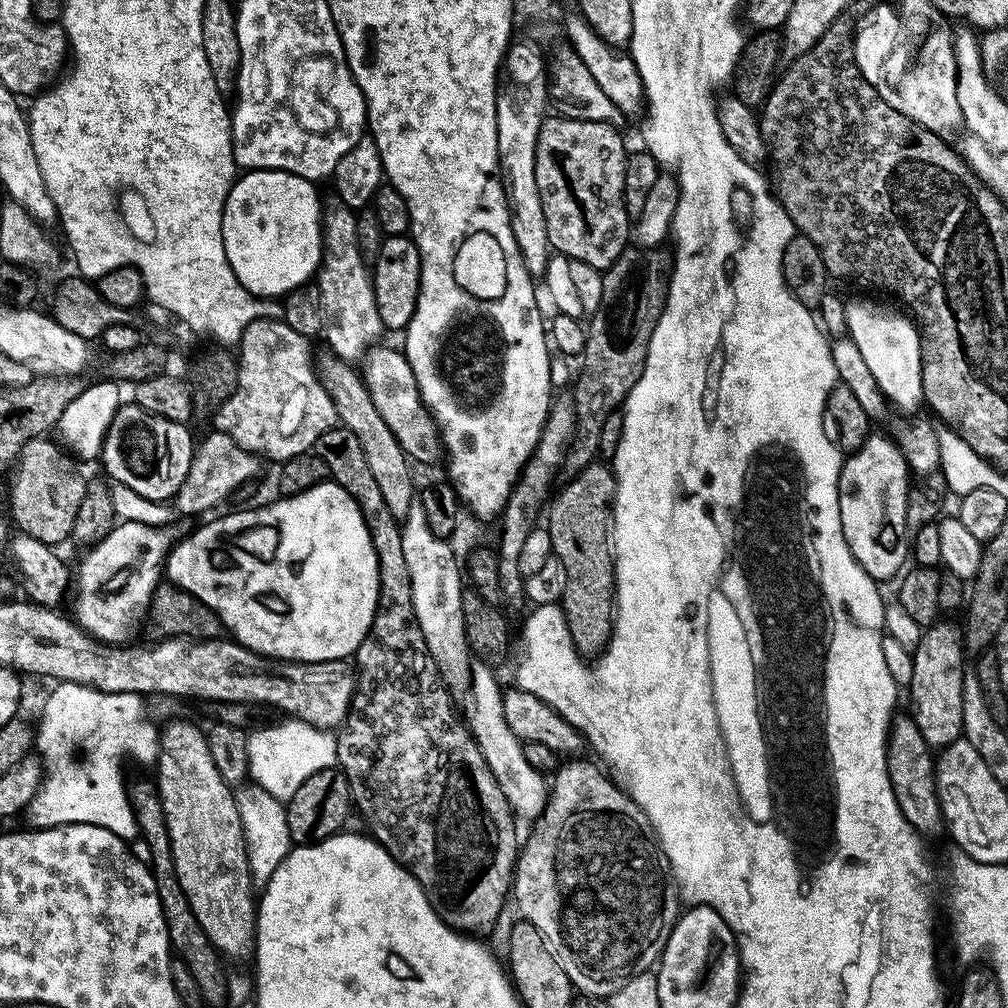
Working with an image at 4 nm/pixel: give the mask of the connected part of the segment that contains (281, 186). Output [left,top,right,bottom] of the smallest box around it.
[222,168,324,298]

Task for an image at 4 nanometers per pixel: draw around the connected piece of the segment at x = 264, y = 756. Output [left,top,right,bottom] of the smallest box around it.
[248,718,337,802]

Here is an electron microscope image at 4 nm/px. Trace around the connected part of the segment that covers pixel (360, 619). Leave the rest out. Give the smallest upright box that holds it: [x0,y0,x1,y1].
[166,482,378,664]

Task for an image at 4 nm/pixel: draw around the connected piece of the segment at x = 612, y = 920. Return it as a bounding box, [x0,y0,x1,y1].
[510,758,678,998]

